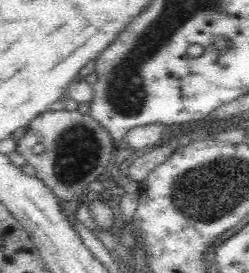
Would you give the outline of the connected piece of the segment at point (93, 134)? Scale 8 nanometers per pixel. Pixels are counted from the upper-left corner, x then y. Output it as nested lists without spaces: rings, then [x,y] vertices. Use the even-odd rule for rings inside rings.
[[[78,108],[47,110],[29,124],[28,131],[20,139],[16,156],[26,159],[35,169],[35,176],[64,205],[78,205],[92,196],[88,185],[106,171],[115,154],[114,137],[110,130],[89,112],[81,113]]]

